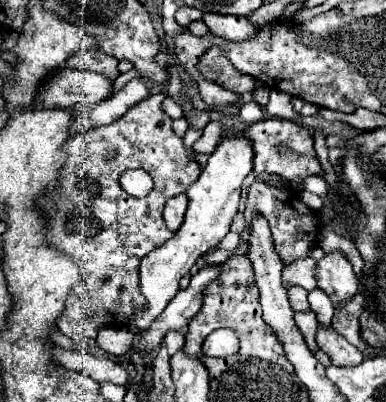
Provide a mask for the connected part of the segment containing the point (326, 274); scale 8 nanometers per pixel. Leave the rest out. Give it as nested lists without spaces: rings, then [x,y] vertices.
[[[342,251],[326,253],[318,261],[318,287],[332,299],[334,305],[342,305],[348,297],[358,293],[358,277],[352,271],[350,261]]]

